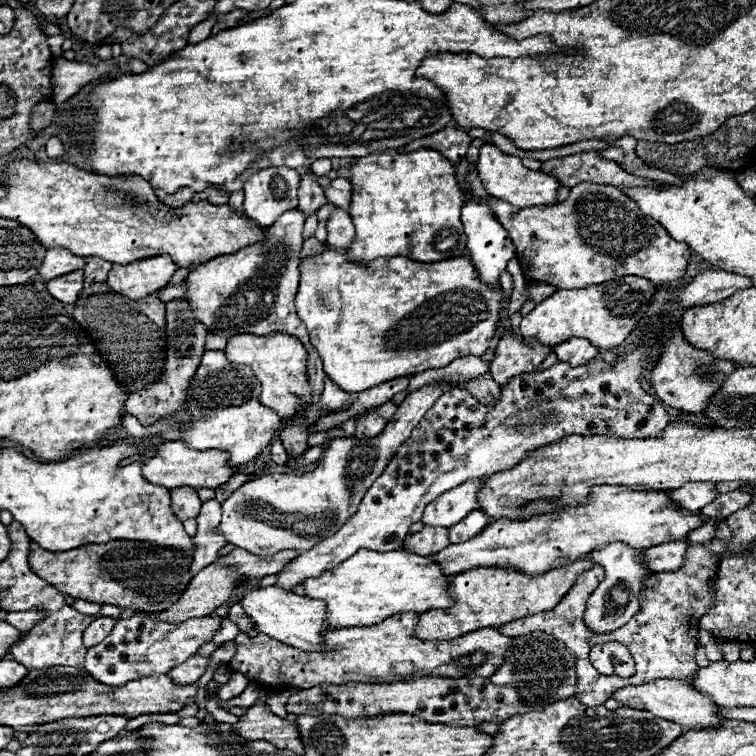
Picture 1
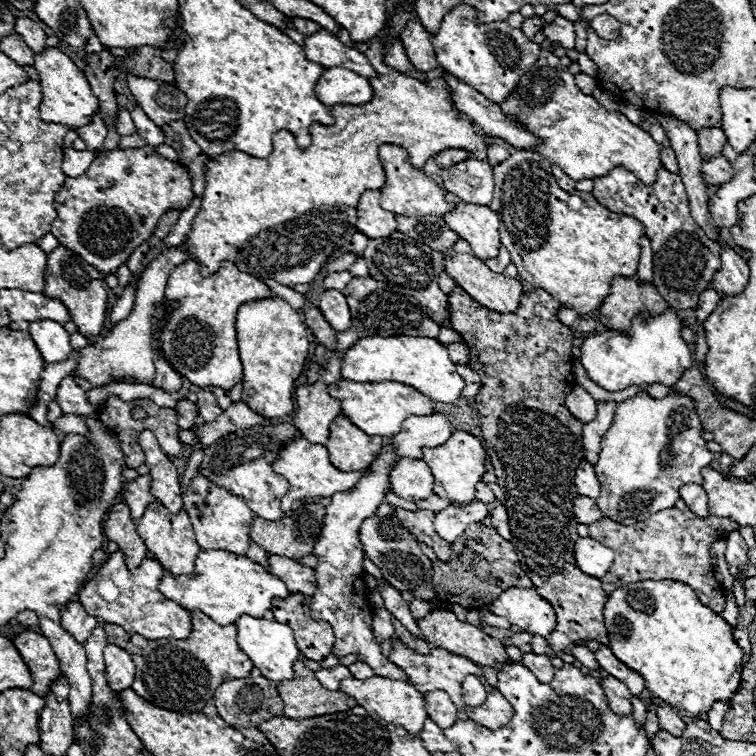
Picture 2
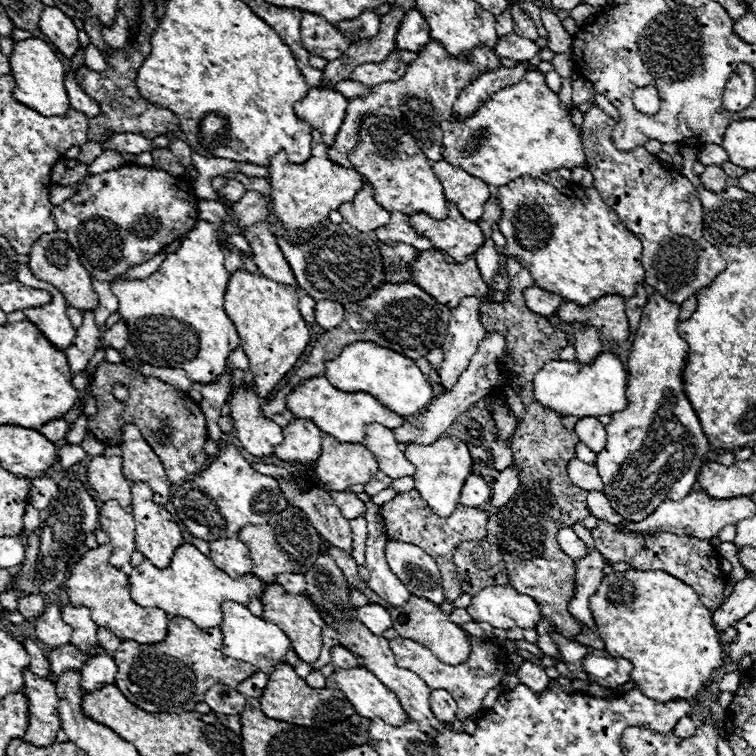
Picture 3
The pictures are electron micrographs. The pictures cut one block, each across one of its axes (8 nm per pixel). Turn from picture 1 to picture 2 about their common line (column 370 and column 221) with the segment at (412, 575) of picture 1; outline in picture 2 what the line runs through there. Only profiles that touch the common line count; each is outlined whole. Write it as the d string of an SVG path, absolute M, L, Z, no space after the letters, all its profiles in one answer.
M200 550L192 576L174 576L166 572L158 590L182 608L200 610L222 626L234 624L242 614L258 618L272 608L272 598L286 598L290 594L286 584L260 564L224 550Z

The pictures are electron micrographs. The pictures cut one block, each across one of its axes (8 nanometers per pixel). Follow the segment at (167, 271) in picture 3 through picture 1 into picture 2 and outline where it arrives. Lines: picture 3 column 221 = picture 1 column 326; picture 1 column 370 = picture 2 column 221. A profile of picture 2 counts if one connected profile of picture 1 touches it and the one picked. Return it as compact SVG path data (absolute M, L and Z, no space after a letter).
M186 260L176 266L168 276L166 300L180 300L180 306L168 316L168 324L160 338L160 346L168 362L176 368L176 372L200 388L220 386L230 390L242 380L236 312L244 302L260 298L272 298L272 290L254 276L240 272L232 262L222 262L220 270L206 278L202 278L200 266L194 260Z

